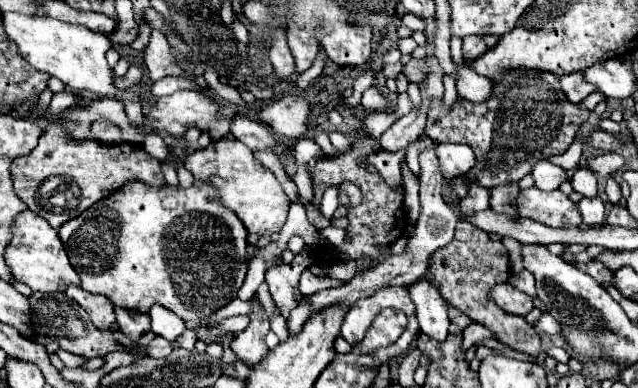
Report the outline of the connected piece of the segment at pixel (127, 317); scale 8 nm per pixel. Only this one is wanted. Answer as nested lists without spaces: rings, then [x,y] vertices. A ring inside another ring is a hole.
[[[114,306],[114,314],[116,314],[116,322],[120,324],[120,330],[130,336],[130,340],[138,340],[142,332],[150,330],[150,316],[148,314],[138,314],[136,310],[122,310],[118,306]]]

